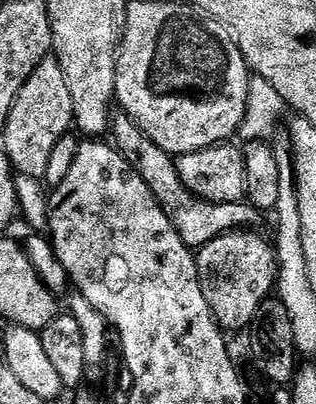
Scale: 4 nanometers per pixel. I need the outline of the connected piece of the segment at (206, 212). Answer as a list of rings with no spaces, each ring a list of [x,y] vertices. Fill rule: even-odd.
[[[119,110],[112,115],[109,136],[113,141],[113,147],[131,163],[137,170],[137,174],[141,174],[141,178],[145,178],[145,186],[149,186],[149,190],[153,190],[153,198],[157,198],[157,202],[161,206],[161,210],[165,210],[169,222],[173,222],[173,230],[177,230],[177,234],[181,234],[183,241],[192,250],[203,248],[205,242],[213,242],[213,238],[226,232],[251,230],[258,225],[255,223],[261,219],[261,213],[250,202],[218,204],[196,198],[181,182],[181,174],[177,174],[175,157],[171,153],[161,150],[161,146],[157,146],[157,142],[149,139],[141,130],[141,126],[137,126],[134,118],[128,116],[126,112]]]

